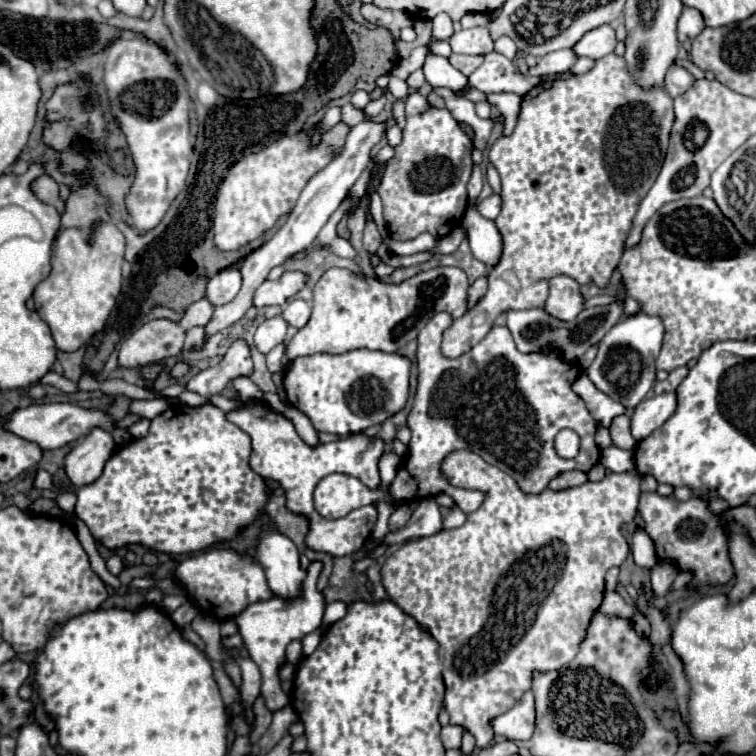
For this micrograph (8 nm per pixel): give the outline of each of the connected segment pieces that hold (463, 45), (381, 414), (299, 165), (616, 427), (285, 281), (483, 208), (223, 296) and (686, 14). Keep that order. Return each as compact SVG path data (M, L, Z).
M478 26L478 28L454 32L454 36L450 38L450 46L452 46L452 52L456 54L468 54L468 56L482 54L484 56L494 50L494 40L490 38L488 28Z
M352 350L340 356L316 354L294 360L284 376L284 388L294 408L304 412L312 426L334 436L350 436L404 408L408 398L410 360L400 354Z
M340 122L330 132L324 134L322 142L316 148L310 148L312 132L310 134L300 132L296 136L284 136L272 142L268 148L238 160L230 168L228 176L222 180L216 194L216 206L212 218L216 246L222 250L238 250L244 244L262 236L266 230L270 230L280 216L292 210L292 204L296 204L304 184L316 172L328 166L328 160L332 160L336 152L342 150L346 134L348 126Z
M618 416L610 428L610 436L612 436L612 444L624 450L634 450L636 448L636 440L630 434L630 418Z
M284 272L276 282L262 282L254 292L254 306L268 306L268 304L284 304L290 296L294 296L304 286L304 276L300 272Z
M492 194L492 196L484 198L482 202L476 202L476 204L474 204L474 208L476 208L484 218L494 220L494 218L500 214L500 196Z
M236 268L222 270L220 274L216 274L208 280L204 296L214 308L218 308L218 306L232 302L236 298L236 294L240 292L240 286L242 286L240 270L236 270Z
M684 8L682 16L678 20L678 40L686 42L686 40L694 40L702 30L704 30L704 20L702 14L696 8Z

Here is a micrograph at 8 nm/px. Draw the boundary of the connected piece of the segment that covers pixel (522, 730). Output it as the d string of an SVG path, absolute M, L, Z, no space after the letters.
M528 692L506 714L502 714L494 720L494 732L512 742L530 740L532 732L534 732L534 718L536 718L534 698Z

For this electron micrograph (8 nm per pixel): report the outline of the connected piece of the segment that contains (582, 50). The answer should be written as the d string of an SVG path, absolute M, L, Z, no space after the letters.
M600 26L600 28L588 32L574 46L574 50L576 50L578 56L588 56L592 60L614 52L614 48L616 48L616 32L614 32L612 26Z

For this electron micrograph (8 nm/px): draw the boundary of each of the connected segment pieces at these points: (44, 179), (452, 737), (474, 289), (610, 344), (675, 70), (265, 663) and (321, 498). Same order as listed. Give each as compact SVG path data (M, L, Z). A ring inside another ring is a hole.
M40 176L34 184L34 192L40 200L44 200L46 204L52 204L56 206L56 210L62 214L64 212L64 206L66 202L60 198L60 192L58 192L58 184L50 178L50 176Z
M446 725L441 729L441 740L446 750L460 749L463 728L456 725Z
M482 276L482 278L478 278L478 280L470 286L470 290L468 290L468 306L476 304L476 300L480 300L480 296L484 296L486 290L488 290L488 278Z
M634 314L624 316L598 344L598 354L594 362L588 366L586 376L608 396L620 400L628 410L638 406L648 392L652 390L654 382L654 362L660 354L664 338L664 324L660 316L650 314Z
M672 64L670 70L666 72L664 88L666 88L666 92L668 92L672 98L676 98L676 96L684 94L684 92L694 84L694 80L696 80L696 78L694 78L686 68Z
M312 562L308 568L308 574L302 582L302 590L298 598L272 598L260 604L252 604L252 608L246 608L238 618L236 624L240 626L240 636L244 638L244 644L250 652L250 658L258 664L260 674L262 674L262 688L260 688L260 696L264 698L264 704L270 712L282 710L284 706L288 706L288 694L282 692L280 688L280 668L286 664L286 656L284 650L292 640L300 640L306 634L322 628L322 616L324 616L324 594L318 592L316 588L316 578L320 574L322 566L320 562Z
M438 312L416 338L418 388L406 420L412 438L408 444L408 458L390 484L396 506L388 504L382 486L372 492L352 476L328 474L314 488L314 506L324 518L342 518L354 508L376 504L378 522L372 530L372 538L378 542L388 534L388 516L404 502L416 500L418 496L446 492L462 512L474 512L480 508L484 494L452 486L440 470L442 460L454 450L476 452L490 464L508 472L524 492L542 492L554 476L566 470L588 472L598 464L600 448L594 442L596 422L588 416L584 400L572 392L572 384L580 374L576 362L566 362L560 350L522 354L516 348L508 326L492 326L478 346L458 360L448 360L440 356L440 336L448 324L448 312ZM562 428L574 430L582 440L580 454L572 460L562 460L554 452L554 436Z

